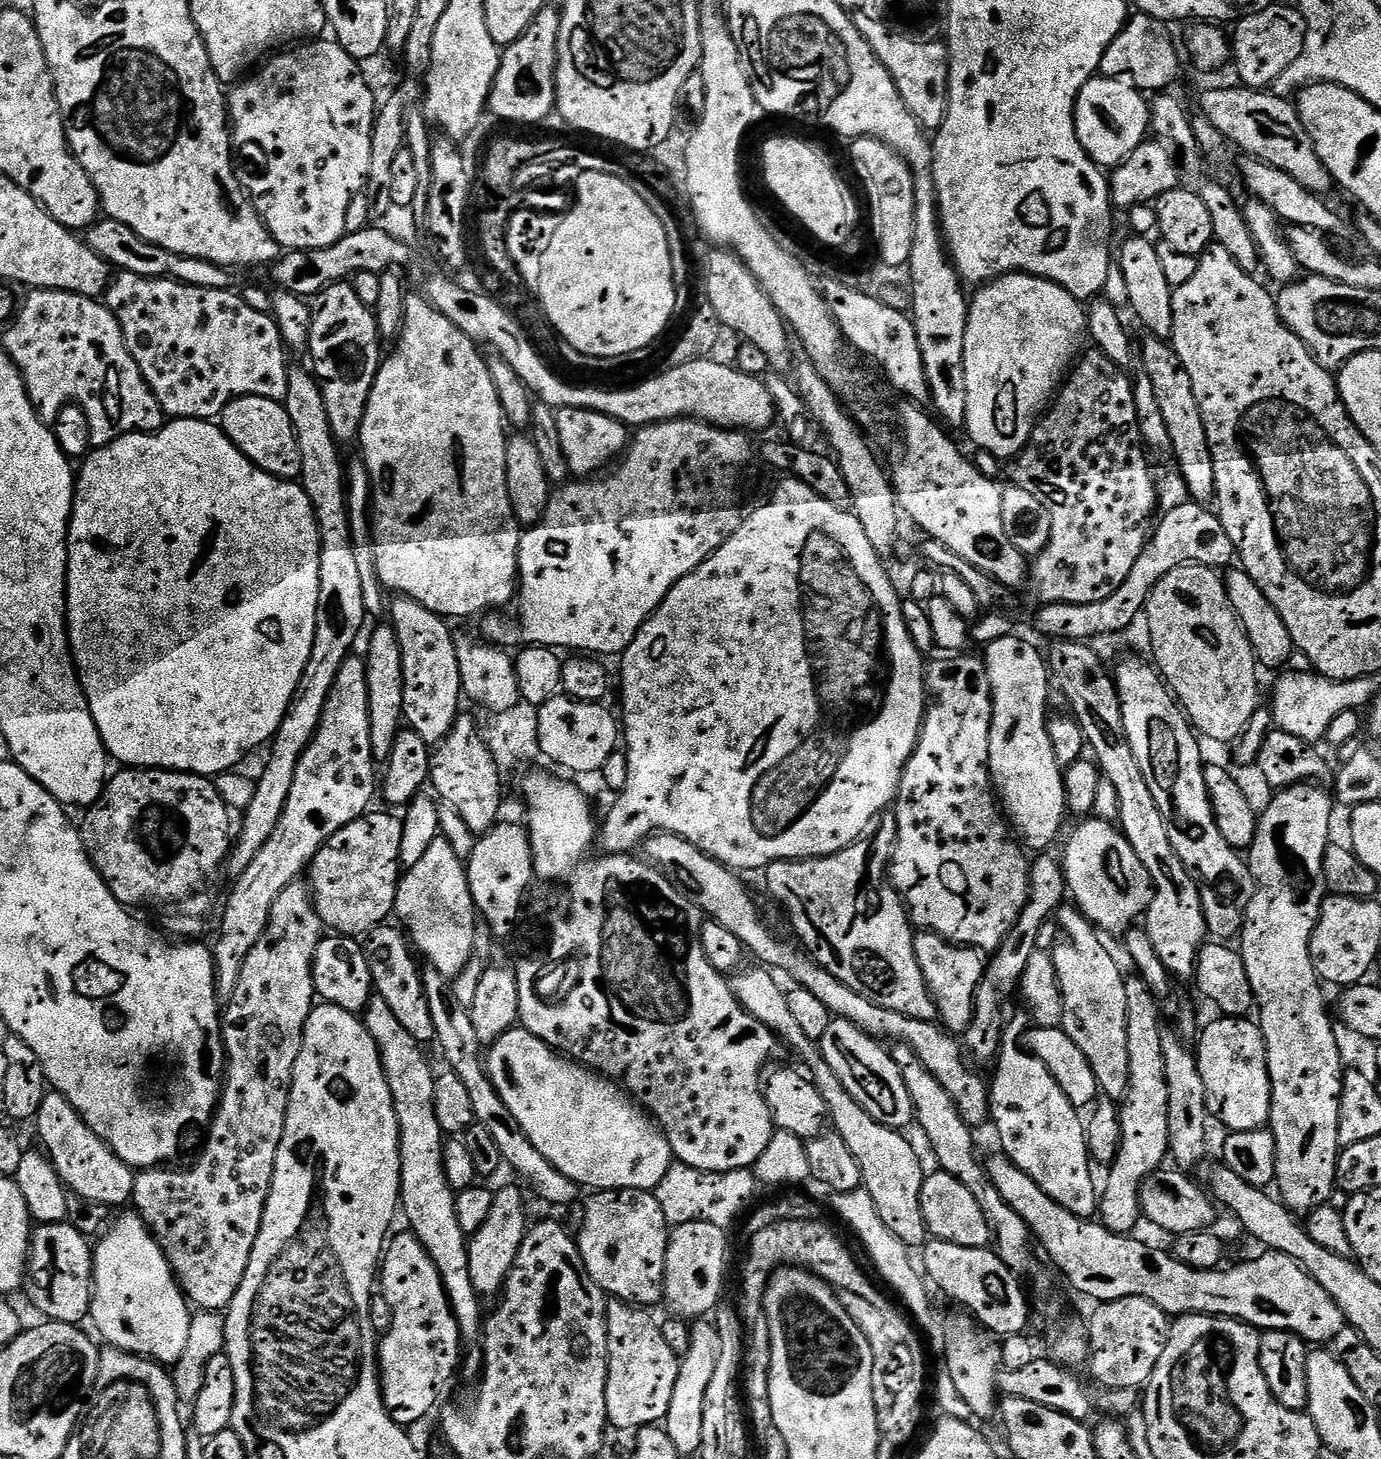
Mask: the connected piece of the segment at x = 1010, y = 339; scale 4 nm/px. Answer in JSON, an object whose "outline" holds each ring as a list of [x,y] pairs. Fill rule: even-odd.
{"outline":[[[1010,272],[987,281],[975,291],[976,296],[974,292],[968,305],[966,322],[964,423],[977,449],[989,451],[1000,462],[1008,462],[1028,444],[1036,421],[1051,405],[1070,365],[1077,359],[1076,347],[1086,336],[1086,312],[1081,301],[1074,299],[1060,284],[1026,272]]]}

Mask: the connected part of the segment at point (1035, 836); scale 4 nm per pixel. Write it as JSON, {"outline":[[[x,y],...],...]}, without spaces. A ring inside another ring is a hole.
{"outline":[[[1009,634],[998,638],[994,642],[983,645],[982,659],[986,666],[986,674],[990,678],[990,686],[992,687],[992,725],[990,726],[990,762],[988,768],[992,772],[992,783],[996,790],[999,803],[1002,805],[1002,811],[1011,827],[1014,829],[1015,835],[1029,849],[1040,848],[1036,850],[1048,850],[1052,843],[1056,840],[1056,835],[1060,832],[1060,823],[1066,817],[1066,801],[1064,799],[1064,774],[1055,757],[1054,750],[1051,746],[1050,734],[1047,732],[1048,718],[1050,716],[1050,709],[1048,710],[1048,680],[1050,684],[1050,668],[1044,660],[1040,657],[1040,652],[1028,640],[1023,640],[1017,634]]]}

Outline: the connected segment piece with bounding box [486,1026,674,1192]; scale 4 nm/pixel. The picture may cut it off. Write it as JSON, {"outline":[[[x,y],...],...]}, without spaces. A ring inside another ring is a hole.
{"outline":[[[522,1026],[512,1028],[490,1045],[486,1052],[486,1067],[488,1076],[492,1080],[492,1085],[498,1090],[502,1102],[506,1102],[506,1110],[510,1110],[510,1114],[514,1114],[514,1118],[518,1118],[522,1130],[526,1130],[530,1142],[538,1150],[538,1154],[542,1154],[547,1158],[558,1171],[562,1174],[566,1174],[566,1178],[570,1178],[575,1184],[579,1184],[585,1189],[592,1188],[588,1190],[637,1188],[643,1192],[652,1192],[658,1187],[659,1183],[662,1182],[662,1178],[666,1177],[666,1172],[674,1161],[672,1148],[668,1144],[667,1136],[653,1123],[649,1113],[645,1111],[645,1109],[633,1103],[628,1093],[625,1092],[619,1084],[593,1072],[591,1068],[586,1068],[583,1064],[576,1063],[576,1061],[571,1058],[565,1058],[561,1053],[557,1052],[556,1049],[541,1042],[537,1036],[530,1034]]]}

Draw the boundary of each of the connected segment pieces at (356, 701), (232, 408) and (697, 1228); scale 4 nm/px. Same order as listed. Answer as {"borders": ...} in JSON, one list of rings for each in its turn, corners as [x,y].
{"borders":[[[[352,654],[342,666],[342,670],[338,670],[338,678],[328,695],[318,730],[310,746],[306,746],[298,762],[298,770],[294,770],[294,786],[290,786],[290,798],[286,798],[286,806],[278,818],[278,826],[274,826],[274,834],[266,838],[254,862],[250,862],[250,866],[246,866],[246,870],[235,877],[236,885],[224,904],[224,913],[220,916],[220,933],[216,936],[216,948],[214,947],[216,994],[221,1001],[227,1002],[234,994],[234,986],[238,986],[240,967],[246,962],[250,950],[258,946],[258,938],[262,938],[266,930],[270,910],[274,910],[274,902],[278,902],[278,894],[282,894],[286,886],[297,883],[303,877],[300,876],[303,872],[305,875],[309,871],[312,860],[321,846],[328,843],[328,839],[338,834],[338,830],[350,826],[350,822],[365,815],[373,807],[372,799],[375,796],[377,799],[378,761],[372,756],[370,746],[368,666],[361,657],[359,660],[356,654]]],[[[238,396],[220,411],[218,427],[254,462],[256,467],[280,480],[295,481],[302,470],[302,454],[298,450],[298,438],[290,422],[290,414],[283,403],[261,396]]],[[[690,1221],[671,1229],[666,1250],[663,1299],[680,1318],[704,1318],[715,1313],[724,1288],[724,1263],[728,1260],[728,1236],[725,1229],[708,1221]]]]}

